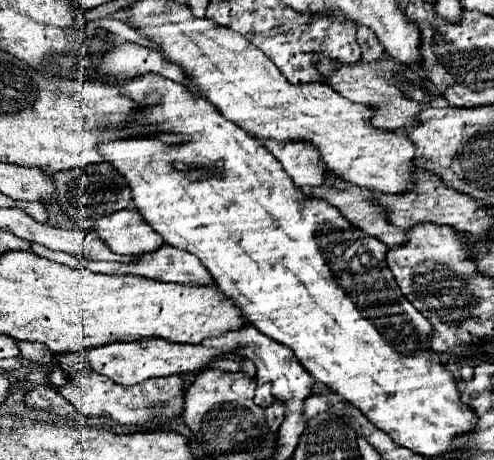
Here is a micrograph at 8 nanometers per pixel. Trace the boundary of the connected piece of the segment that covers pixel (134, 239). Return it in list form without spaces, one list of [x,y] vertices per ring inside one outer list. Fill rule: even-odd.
[[[137,209],[119,211],[113,215],[99,217],[95,223],[97,235],[115,251],[127,255],[153,253],[165,245],[163,237],[147,225]]]

